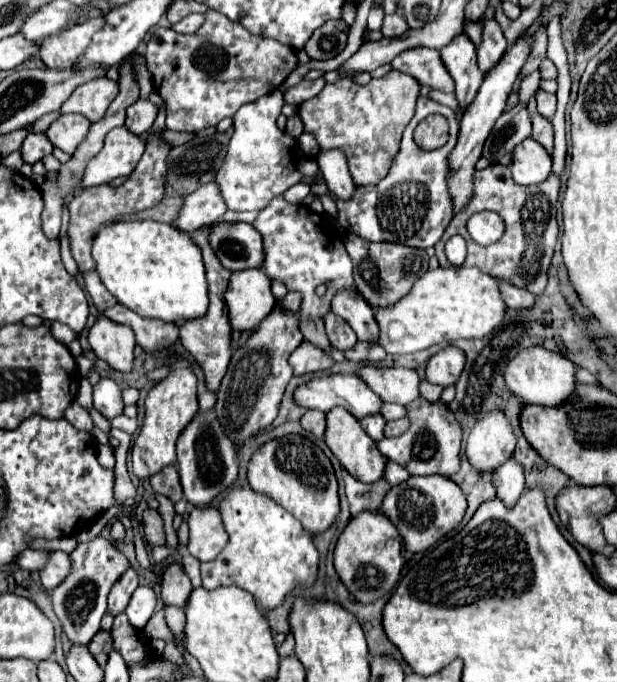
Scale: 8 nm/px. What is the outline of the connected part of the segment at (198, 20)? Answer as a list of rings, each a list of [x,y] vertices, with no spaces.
[[[188,15],[188,17],[184,17],[182,21],[178,21],[178,23],[174,23],[172,25],[172,29],[176,31],[176,33],[192,33],[192,31],[196,31],[200,25],[202,25],[202,21],[204,21],[204,15]]]

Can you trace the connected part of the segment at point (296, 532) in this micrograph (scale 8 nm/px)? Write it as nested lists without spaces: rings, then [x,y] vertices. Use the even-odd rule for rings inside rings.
[[[232,487],[220,503],[224,527],[230,535],[224,551],[200,565],[202,585],[208,589],[236,585],[254,595],[262,611],[280,607],[286,595],[296,589],[308,589],[318,579],[318,551],[312,537],[302,525],[266,495],[250,491],[250,487]]]

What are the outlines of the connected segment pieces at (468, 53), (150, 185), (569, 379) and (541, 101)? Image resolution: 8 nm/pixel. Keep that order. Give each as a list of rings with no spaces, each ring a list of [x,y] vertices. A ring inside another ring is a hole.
[[[462,33],[454,39],[454,43],[450,43],[448,47],[442,47],[440,55],[456,83],[456,99],[458,99],[456,115],[458,115],[458,119],[462,119],[464,111],[474,101],[474,97],[482,85],[482,73],[476,65],[474,43]]]
[[[146,131],[146,151],[132,171],[128,179],[120,187],[108,187],[108,185],[96,185],[96,187],[86,187],[68,205],[70,211],[70,227],[68,227],[68,239],[70,239],[70,249],[72,257],[76,259],[80,273],[90,273],[96,269],[96,263],[90,255],[90,247],[94,243],[96,233],[100,227],[112,225],[116,217],[120,215],[130,215],[130,213],[140,213],[146,209],[152,209],[162,203],[166,195],[166,173],[168,173],[168,155],[172,151],[172,145],[164,143],[162,139],[164,131]]]
[[[528,347],[524,351],[520,351],[504,369],[504,381],[506,381],[506,387],[522,399],[524,405],[556,405],[556,403],[562,403],[570,393],[572,393],[572,387],[576,385],[576,379],[574,379],[574,369],[576,365],[558,355],[558,353],[552,353],[544,347]]]
[[[540,89],[538,95],[536,95],[536,111],[538,111],[538,115],[544,115],[546,119],[552,119],[554,113],[556,113],[556,95]]]

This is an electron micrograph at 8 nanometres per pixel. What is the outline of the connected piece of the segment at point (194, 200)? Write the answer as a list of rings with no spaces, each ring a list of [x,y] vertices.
[[[210,181],[188,195],[188,199],[184,201],[184,211],[180,211],[176,225],[186,233],[196,233],[198,229],[220,221],[226,211],[228,207],[224,203],[220,185],[216,181]]]

